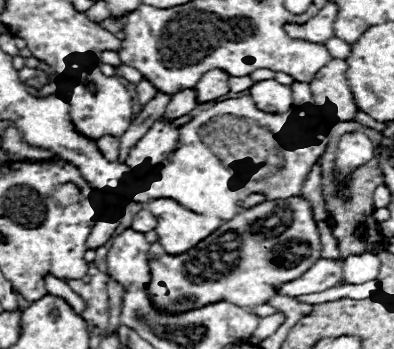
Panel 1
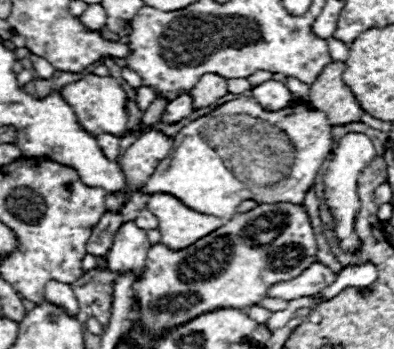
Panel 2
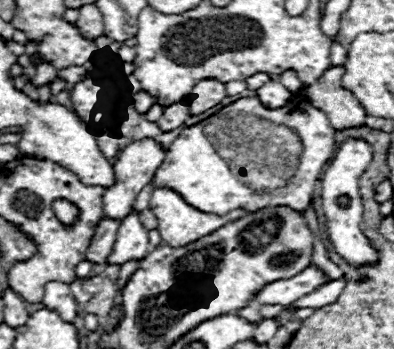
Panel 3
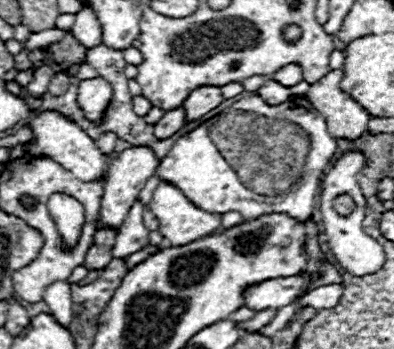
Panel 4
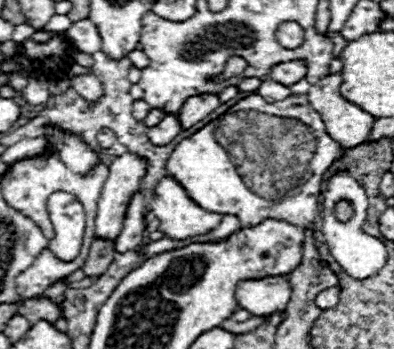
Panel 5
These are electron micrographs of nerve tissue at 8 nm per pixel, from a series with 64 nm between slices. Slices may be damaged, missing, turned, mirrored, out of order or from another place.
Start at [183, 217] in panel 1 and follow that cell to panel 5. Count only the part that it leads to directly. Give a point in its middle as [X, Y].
[182, 220]

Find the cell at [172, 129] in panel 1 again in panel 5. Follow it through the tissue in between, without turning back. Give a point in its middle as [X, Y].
[125, 179]

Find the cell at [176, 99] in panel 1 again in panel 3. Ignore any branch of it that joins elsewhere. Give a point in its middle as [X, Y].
[175, 115]

